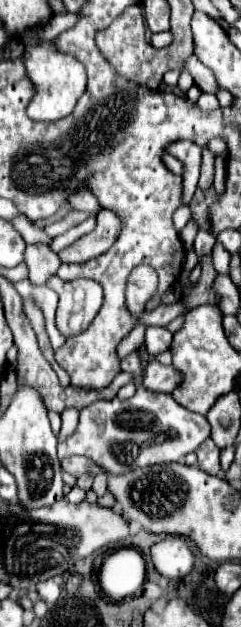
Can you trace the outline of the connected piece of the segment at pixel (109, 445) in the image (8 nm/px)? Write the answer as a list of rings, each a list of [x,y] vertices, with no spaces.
[[[139,386],[137,394],[129,400],[97,400],[81,410],[75,434],[59,444],[59,458],[81,454],[109,474],[127,474],[135,468],[181,462],[209,438],[209,432],[211,428],[205,416],[183,408],[171,394],[151,392]]]

